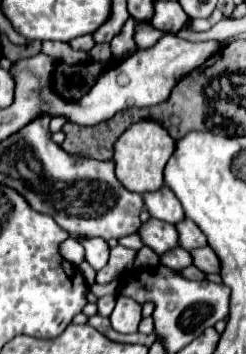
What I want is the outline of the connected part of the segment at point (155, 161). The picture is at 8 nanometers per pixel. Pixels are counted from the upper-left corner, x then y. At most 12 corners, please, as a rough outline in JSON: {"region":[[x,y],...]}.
{"region":[[143,120],[113,146],[117,180],[131,192],[163,186],[175,150],[167,130]]}

